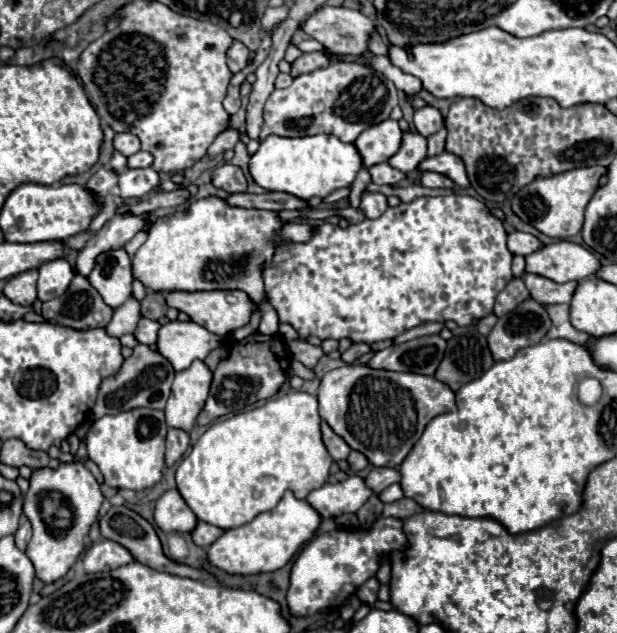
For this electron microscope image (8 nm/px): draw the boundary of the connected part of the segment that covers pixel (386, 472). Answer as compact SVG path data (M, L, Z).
M372 468L372 472L366 476L366 484L372 484L376 494L394 482L400 482L400 472L396 468Z

